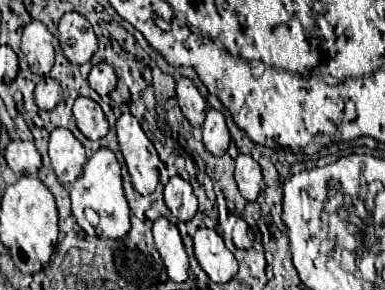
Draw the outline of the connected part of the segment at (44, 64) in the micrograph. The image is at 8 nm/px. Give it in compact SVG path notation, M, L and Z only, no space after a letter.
M30 22L24 26L22 34L22 52L28 58L30 70L34 74L46 76L54 66L54 46L52 46L52 34L42 22Z

